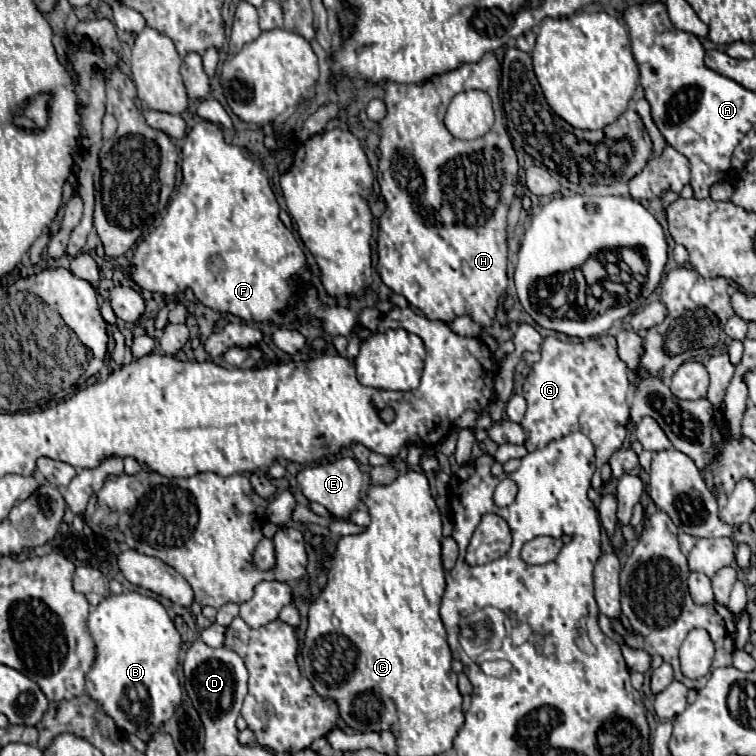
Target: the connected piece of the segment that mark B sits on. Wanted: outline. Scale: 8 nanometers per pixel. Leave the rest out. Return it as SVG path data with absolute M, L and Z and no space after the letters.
M122 592L106 596L96 608L92 608L88 628L96 642L96 662L86 676L88 694L106 710L108 716L114 718L118 728L124 732L136 732L146 740L146 736L150 736L154 728L160 728L182 702L182 687L177 676L180 634L174 628L174 622L158 600L138 592Z

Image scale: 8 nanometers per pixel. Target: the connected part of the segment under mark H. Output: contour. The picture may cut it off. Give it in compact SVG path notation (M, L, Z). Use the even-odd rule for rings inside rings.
M492 52L484 54L484 58L478 64L464 64L464 66L460 66L456 70L440 74L438 78L430 78L422 86L418 86L418 84L396 84L396 82L386 84L384 102L386 102L388 114L378 124L380 152L382 152L380 154L380 166L378 166L378 170L380 170L378 184L380 184L382 196L386 200L386 212L382 214L380 224L378 224L378 274L380 274L382 282L394 294L402 294L412 306L420 308L426 314L428 320L452 322L458 316L470 316L476 324L480 324L482 328L488 328L488 326L494 324L500 298L504 298L504 294L506 294L506 286L508 286L508 276L506 276L506 214L508 214L510 202L514 200L514 188L516 188L516 182L518 182L518 158L516 158L516 152L512 148L510 136L508 136L506 126L504 126L504 118L502 118L504 110L502 110L502 102L498 98L498 88L500 88L500 64L498 64L498 60L496 60L496 56ZM462 90L482 90L492 98L496 122L494 122L492 130L482 138L458 140L458 138L450 136L450 132L446 132L446 126L444 126L446 104L450 104L454 94L458 94Z

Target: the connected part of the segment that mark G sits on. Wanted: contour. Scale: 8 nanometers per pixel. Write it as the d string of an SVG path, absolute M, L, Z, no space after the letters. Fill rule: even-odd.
M548 336L540 350L540 360L534 362L526 380L524 392L528 410L522 426L528 430L528 452L544 448L550 440L560 440L570 432L586 434L596 450L596 472L592 488L602 490L600 468L622 446L628 426L628 366L616 352L614 336L577 338L576 342L562 342Z

